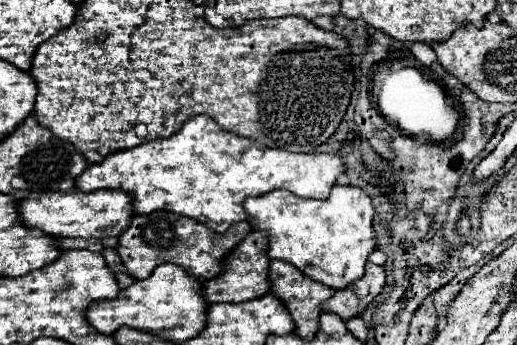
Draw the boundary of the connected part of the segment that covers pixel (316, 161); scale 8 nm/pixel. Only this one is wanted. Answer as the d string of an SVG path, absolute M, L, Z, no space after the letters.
M194 116L194 118L188 118L182 128L178 132L174 132L170 138L156 138L152 142L144 142L136 148L128 148L128 150L116 150L112 154L108 154L108 158L104 158L100 164L90 164L78 178L76 178L76 188L82 190L82 192L94 192L94 190L120 190L120 192L126 192L128 196L132 196L132 210L134 214L150 214L154 210L166 210L166 212L176 212L180 216L188 216L188 218L194 218L202 224L206 224L208 228L216 230L216 232L224 232L228 230L228 226L236 224L236 222L242 222L246 220L246 212L244 212L244 198L248 196L262 196L266 192L272 192L272 190L288 190L296 196L308 196L308 198L328 198L330 194L330 188L336 184L336 178L344 172L344 162L336 156L336 154L294 154L294 152L284 152L284 150L274 150L274 148L268 148L256 140L248 140L248 138L240 138L236 134L230 134L230 132L224 132L212 118L208 116Z

